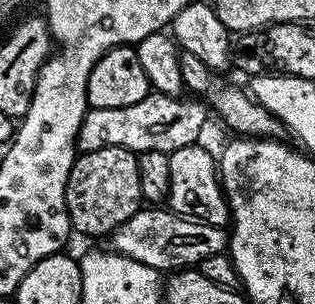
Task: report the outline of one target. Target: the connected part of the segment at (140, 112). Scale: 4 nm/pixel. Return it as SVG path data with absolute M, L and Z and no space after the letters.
M151 91L143 99L139 99L139 103L131 103L131 107L99 107L98 109L89 109L86 112L83 123L79 127L79 135L77 136L77 147L81 153L90 153L91 151L99 151L99 147L127 147L133 153L139 154L143 151L163 151L164 153L171 154L176 151L179 147L187 147L188 145L198 144L201 132L205 129L205 113L207 114L207 109L200 100L188 99L189 101L184 101L184 96L178 95L176 97L168 97L165 93L159 93L156 91Z

